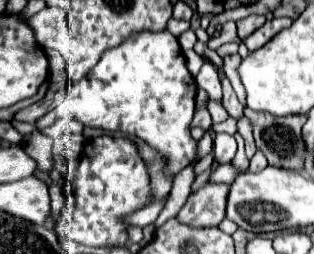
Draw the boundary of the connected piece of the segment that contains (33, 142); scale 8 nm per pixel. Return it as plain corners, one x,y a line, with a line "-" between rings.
39,130
33,136
25,136
25,140
23,140
25,152
29,152
31,158
37,160
37,168
47,174
51,174
51,170
55,168
55,154
51,150
51,144
53,144
53,140
49,136
41,134

